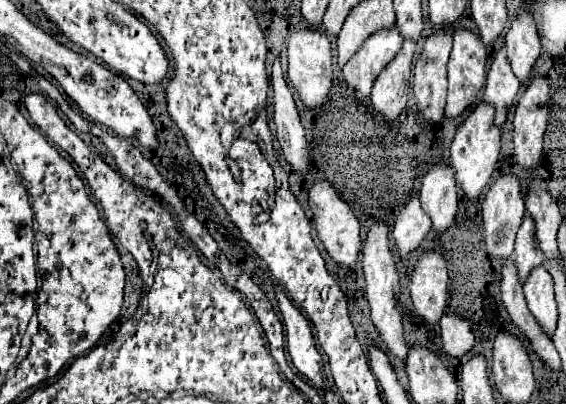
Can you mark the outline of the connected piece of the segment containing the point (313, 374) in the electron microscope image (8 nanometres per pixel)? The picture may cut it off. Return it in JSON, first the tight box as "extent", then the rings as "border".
{"extent":[273,288,323,388],"border":[[[273,288],[275,298],[279,302],[279,310],[283,314],[285,322],[285,334],[287,334],[287,350],[291,356],[291,362],[295,370],[305,376],[309,384],[315,388],[323,386],[321,380],[321,354],[315,346],[315,338],[311,334],[307,318],[291,304],[291,300],[283,294],[281,288]]]}

